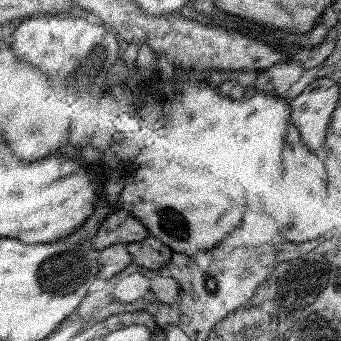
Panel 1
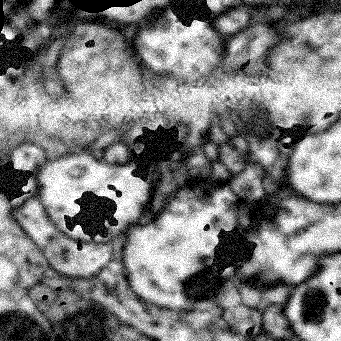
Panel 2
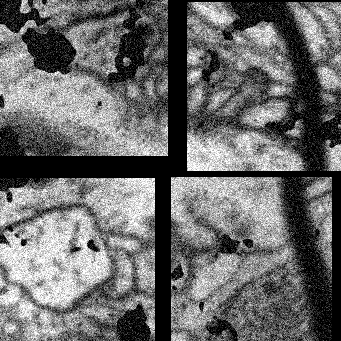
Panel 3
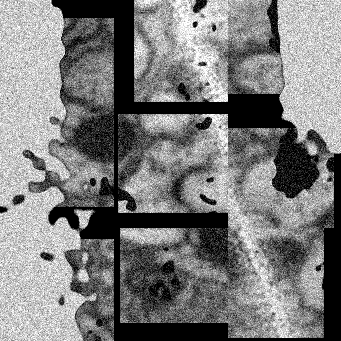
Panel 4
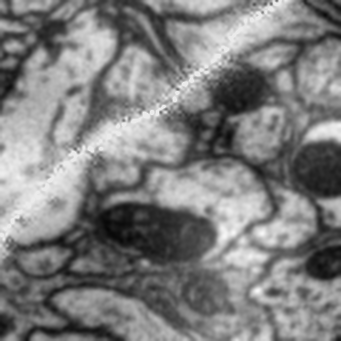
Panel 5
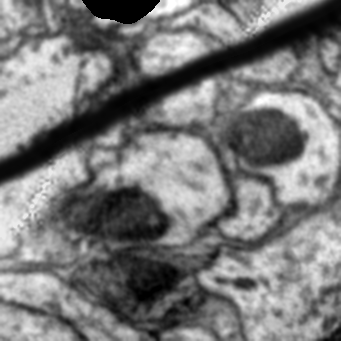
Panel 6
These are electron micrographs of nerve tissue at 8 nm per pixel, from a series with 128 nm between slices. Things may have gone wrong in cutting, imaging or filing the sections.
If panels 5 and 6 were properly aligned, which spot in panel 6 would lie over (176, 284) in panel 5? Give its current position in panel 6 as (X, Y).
(125, 278)

